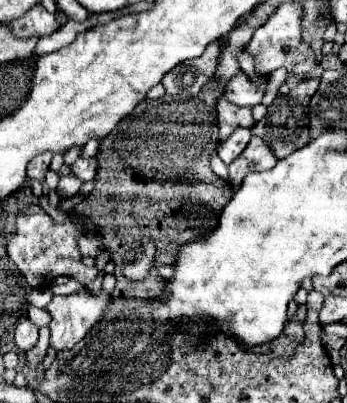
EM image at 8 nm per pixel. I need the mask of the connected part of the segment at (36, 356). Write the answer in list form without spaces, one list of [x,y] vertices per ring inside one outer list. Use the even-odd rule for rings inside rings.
[[[46,326],[40,328],[40,340],[38,340],[38,344],[26,354],[26,364],[30,368],[38,368],[42,364],[42,360],[46,356],[46,350],[48,350],[48,338],[50,338],[50,330]]]

